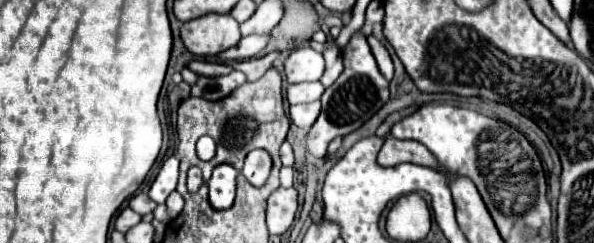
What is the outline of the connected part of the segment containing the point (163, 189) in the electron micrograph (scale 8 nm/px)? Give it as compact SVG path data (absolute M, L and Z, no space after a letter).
M173 155L163 163L157 179L149 189L149 197L155 203L165 203L165 197L177 187L177 177L179 177L179 159Z

